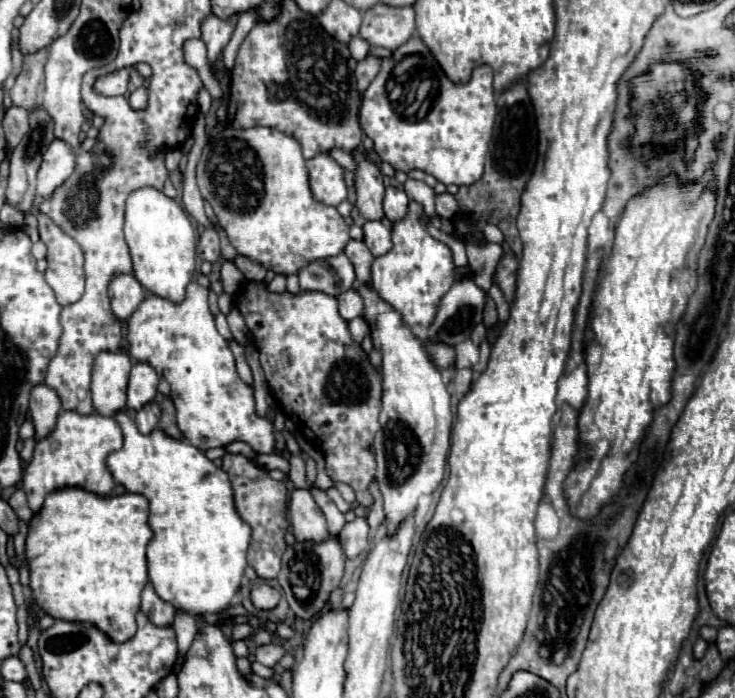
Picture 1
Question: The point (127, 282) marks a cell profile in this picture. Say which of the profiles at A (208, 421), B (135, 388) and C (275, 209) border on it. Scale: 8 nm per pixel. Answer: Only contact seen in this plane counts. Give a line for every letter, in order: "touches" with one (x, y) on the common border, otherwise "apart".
A: touches (136, 309)
B: apart
C: apart

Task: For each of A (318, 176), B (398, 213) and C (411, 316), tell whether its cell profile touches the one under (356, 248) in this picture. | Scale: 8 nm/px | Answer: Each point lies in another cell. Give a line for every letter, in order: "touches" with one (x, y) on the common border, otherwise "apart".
A: apart
B: apart
C: touches (371, 270)

